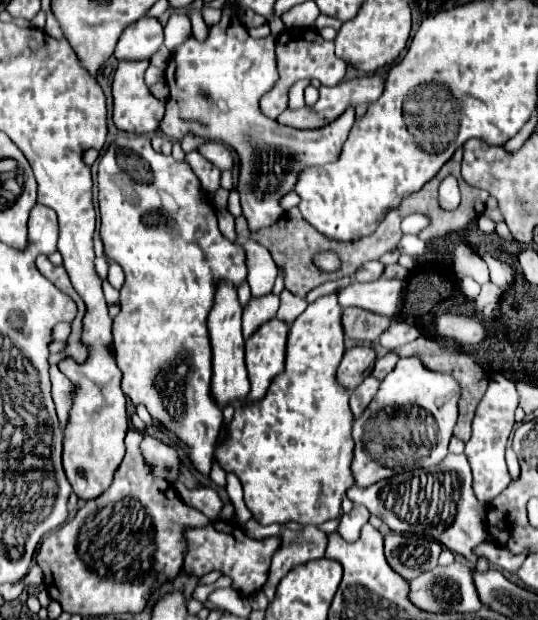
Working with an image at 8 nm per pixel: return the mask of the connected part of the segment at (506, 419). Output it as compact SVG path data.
M491 374L491 384L483 396L483 400L477 406L475 420L473 420L473 436L465 446L465 456L473 470L473 490L477 500L483 504L483 508L489 508L493 498L499 496L511 482L511 476L507 472L505 464L505 446L515 426L515 408L519 406L519 394L515 383L501 374Z

